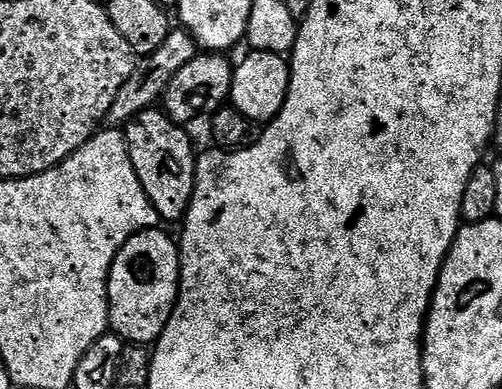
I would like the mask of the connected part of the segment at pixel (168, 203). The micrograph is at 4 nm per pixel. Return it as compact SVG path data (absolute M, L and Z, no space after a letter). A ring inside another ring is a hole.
M150 107L142 114L129 120L123 129L128 139L130 162L134 162L134 170L138 174L138 182L142 182L142 190L146 190L146 198L158 210L161 221L183 221L196 185L196 161L198 152L192 149L192 140L188 137L189 129L176 124L168 113Z

